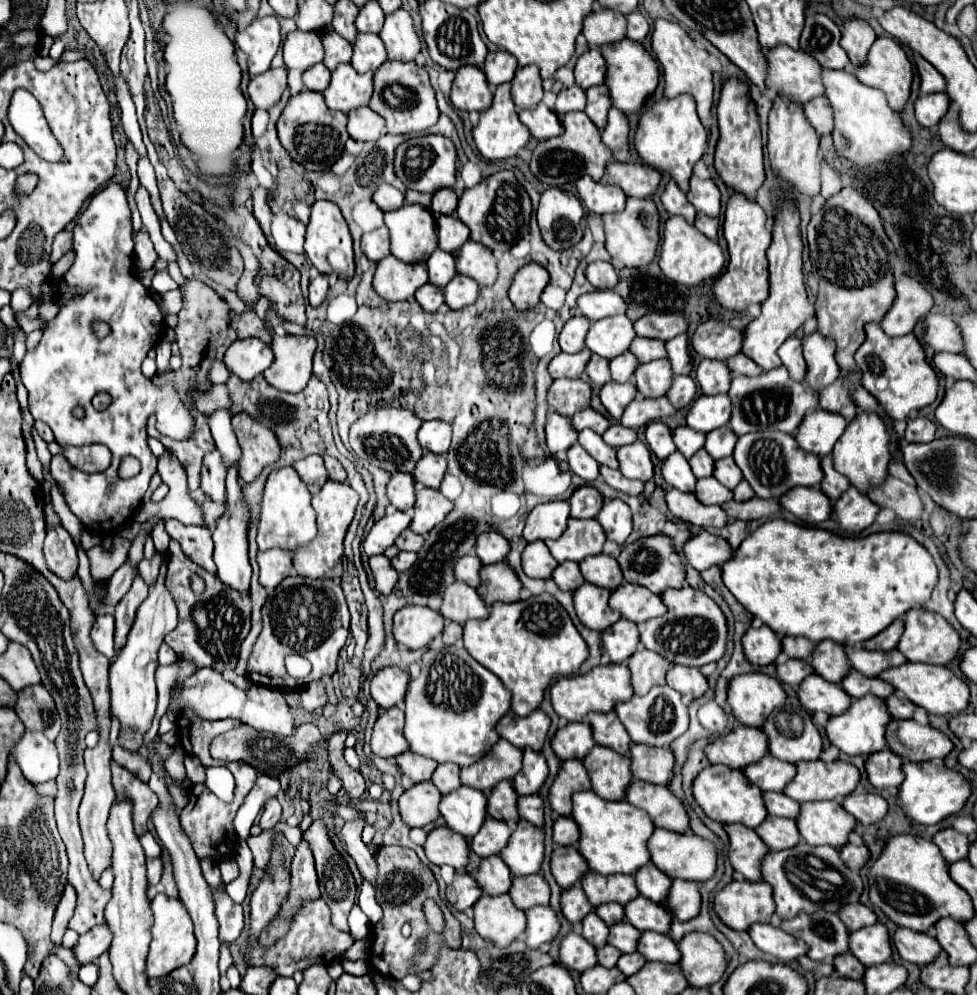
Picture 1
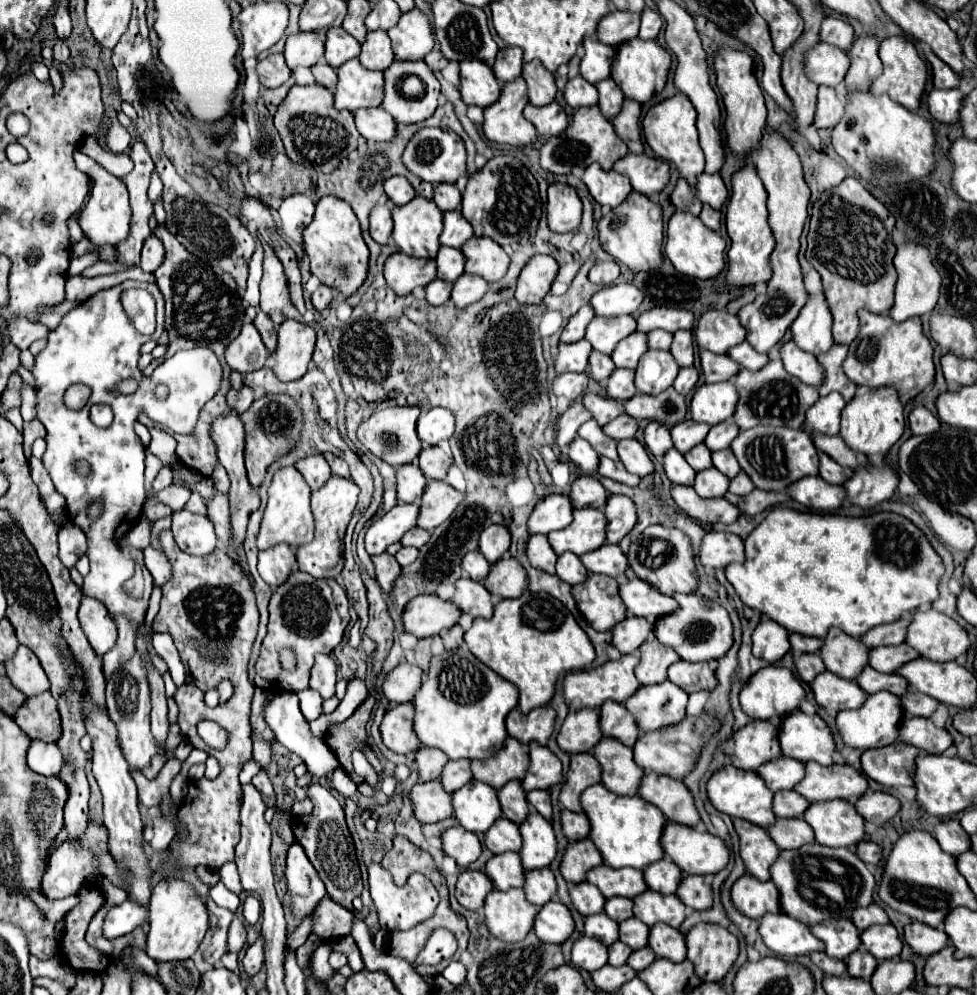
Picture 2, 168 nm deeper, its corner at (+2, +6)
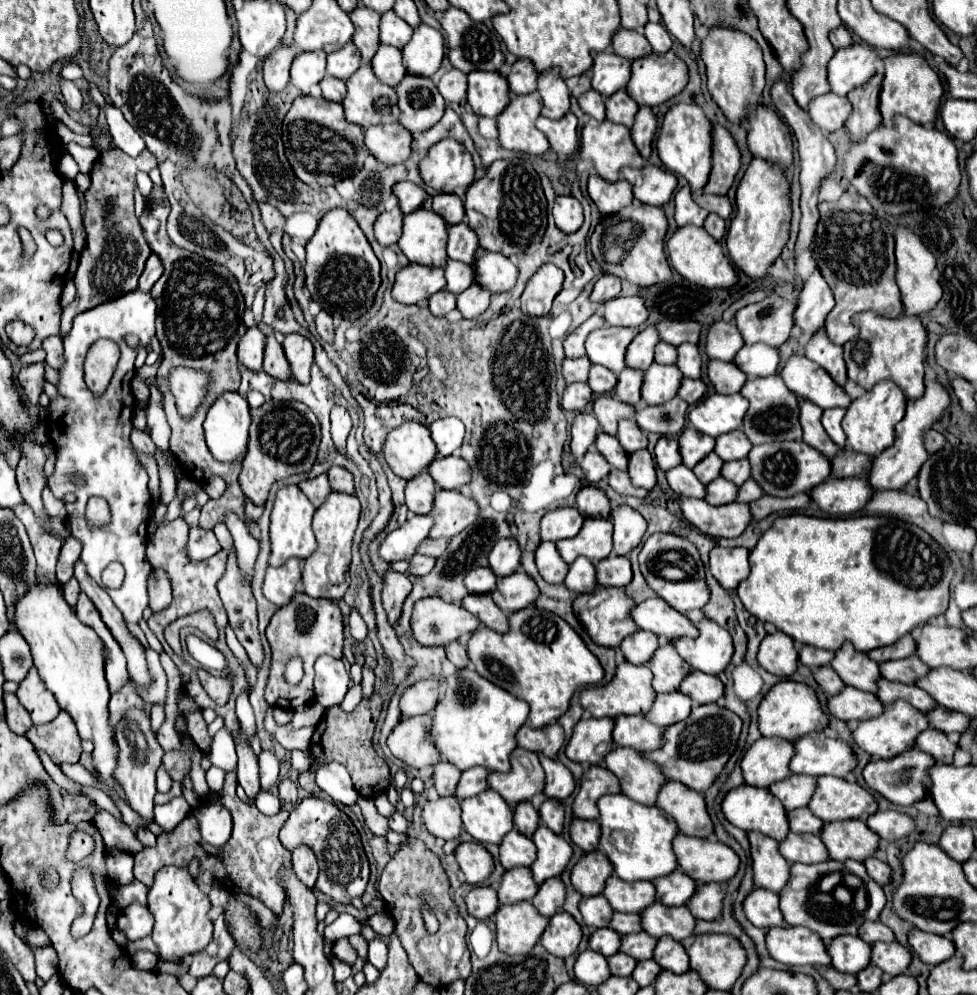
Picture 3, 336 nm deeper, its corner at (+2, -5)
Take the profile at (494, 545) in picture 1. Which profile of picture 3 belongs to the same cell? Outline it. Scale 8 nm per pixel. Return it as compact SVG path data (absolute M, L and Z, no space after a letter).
M514 538L498 540L496 546L492 548L490 556L488 556L490 568L500 578L504 578L508 574L514 574L520 566L520 558L522 558L522 550L520 550L520 546Z

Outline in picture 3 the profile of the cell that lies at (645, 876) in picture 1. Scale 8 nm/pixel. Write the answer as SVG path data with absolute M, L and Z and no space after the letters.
M674 870L668 876L656 878L654 886L656 886L656 900L664 906L682 906L682 904L686 904L686 900L692 898L692 894L698 888L696 880L692 880L688 874L680 872L680 870Z

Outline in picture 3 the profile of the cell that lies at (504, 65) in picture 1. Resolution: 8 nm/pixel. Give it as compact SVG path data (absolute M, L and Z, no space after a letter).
M516 60L508 74L508 84L514 94L530 94L536 90L538 72L530 60Z

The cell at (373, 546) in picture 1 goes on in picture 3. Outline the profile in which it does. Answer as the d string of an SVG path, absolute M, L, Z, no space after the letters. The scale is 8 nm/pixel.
M410 514L410 518L398 530L386 536L386 540L380 546L380 556L390 564L398 560L410 560L416 554L416 548L422 544L422 540L428 538L432 526L434 522L430 514Z

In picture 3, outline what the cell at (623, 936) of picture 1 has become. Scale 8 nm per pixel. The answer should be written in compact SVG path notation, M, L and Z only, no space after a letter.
M638 932L638 934L628 934L622 936L622 952L636 958L636 960L648 960L652 958L652 952L656 948L656 938L648 936L646 932Z

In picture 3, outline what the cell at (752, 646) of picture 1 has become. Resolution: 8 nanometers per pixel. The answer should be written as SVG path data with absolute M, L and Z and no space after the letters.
M782 632L768 634L760 644L758 662L776 676L792 676L798 666L798 650L794 640Z

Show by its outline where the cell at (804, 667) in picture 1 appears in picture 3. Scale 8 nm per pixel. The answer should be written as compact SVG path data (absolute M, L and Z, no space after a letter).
M820 666L814 670L814 678L816 682L822 686L822 690L828 694L828 696L834 696L838 694L846 684L840 680L840 676L834 672L832 666Z

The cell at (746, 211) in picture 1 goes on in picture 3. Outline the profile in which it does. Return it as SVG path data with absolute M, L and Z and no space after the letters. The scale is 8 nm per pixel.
M752 158L744 178L740 180L740 186L736 190L736 216L730 222L728 236L726 236L726 246L728 246L728 256L738 266L742 272L746 272L752 278L762 278L768 272L768 266L780 256L782 248L786 246L790 238L790 220L792 220L792 202L790 202L790 182L776 164L768 164L766 160Z

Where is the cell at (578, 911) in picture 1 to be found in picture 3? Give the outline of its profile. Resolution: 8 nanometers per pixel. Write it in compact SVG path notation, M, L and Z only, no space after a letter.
M602 894L590 896L590 898L582 898L582 902L580 902L580 912L582 912L584 922L586 922L590 928L608 926L610 920L612 920L612 914L614 914L612 906L608 904L608 900L604 900Z

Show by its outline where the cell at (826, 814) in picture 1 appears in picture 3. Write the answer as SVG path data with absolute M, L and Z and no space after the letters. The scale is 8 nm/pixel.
M842 820L824 826L822 842L828 848L830 858L836 862L864 862L878 850L880 836L876 836L876 832L872 832L864 820Z

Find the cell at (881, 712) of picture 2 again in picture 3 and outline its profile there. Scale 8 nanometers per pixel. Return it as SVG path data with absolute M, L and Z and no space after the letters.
M896 700L894 704L886 706L882 716L858 722L858 728L854 730L854 740L872 758L894 758L896 754L912 748L916 736L920 732L924 732L926 728L928 728L928 716L924 712L912 708L912 704L908 704L904 700Z

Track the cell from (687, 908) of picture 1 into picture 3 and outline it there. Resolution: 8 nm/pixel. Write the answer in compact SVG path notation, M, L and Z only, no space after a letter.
M710 882L710 884L700 884L696 894L686 902L686 906L694 918L716 920L722 916L722 900L724 900L722 886Z

